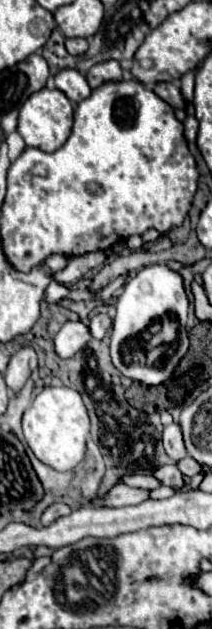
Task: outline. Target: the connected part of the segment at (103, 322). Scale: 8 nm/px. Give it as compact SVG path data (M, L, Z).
M97 313L97 315L91 319L91 323L89 323L91 335L93 335L95 339L103 339L103 337L107 335L109 327L111 327L111 317L109 317L107 313Z

